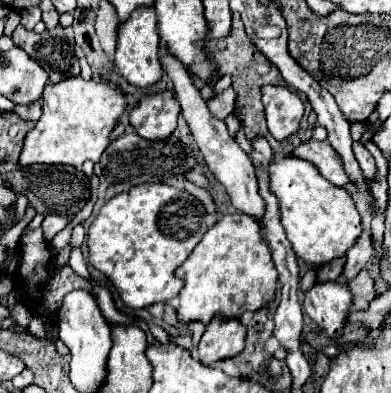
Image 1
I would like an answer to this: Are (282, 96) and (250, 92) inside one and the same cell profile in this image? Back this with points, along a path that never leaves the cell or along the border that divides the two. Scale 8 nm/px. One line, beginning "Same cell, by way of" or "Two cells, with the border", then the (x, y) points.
Two cells, with the border (284, 140), (275, 140), (268, 131), (267, 122), (265, 122), (265, 107), (261, 100), (261, 90), (262, 87), (268, 85), (287, 86)

